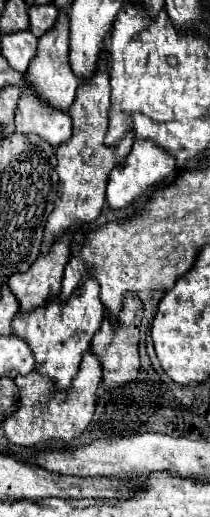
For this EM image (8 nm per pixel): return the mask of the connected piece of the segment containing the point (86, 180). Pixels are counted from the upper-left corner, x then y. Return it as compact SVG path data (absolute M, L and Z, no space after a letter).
M104 54L100 58L96 76L88 80L88 84L82 82L78 86L74 104L68 110L74 130L72 130L72 138L60 144L56 150L56 158L58 158L56 172L60 176L60 196L44 228L46 246L56 242L60 236L68 234L74 228L74 224L90 224L100 216L102 206L106 202L108 176L112 168L116 168L124 160L124 156L128 156L132 148L132 142L134 142L132 134L126 134L126 138L120 140L120 146L104 144L104 136L108 132L106 128L108 128L108 106L110 106L110 86L108 86L106 70L108 68L106 68L106 54Z

